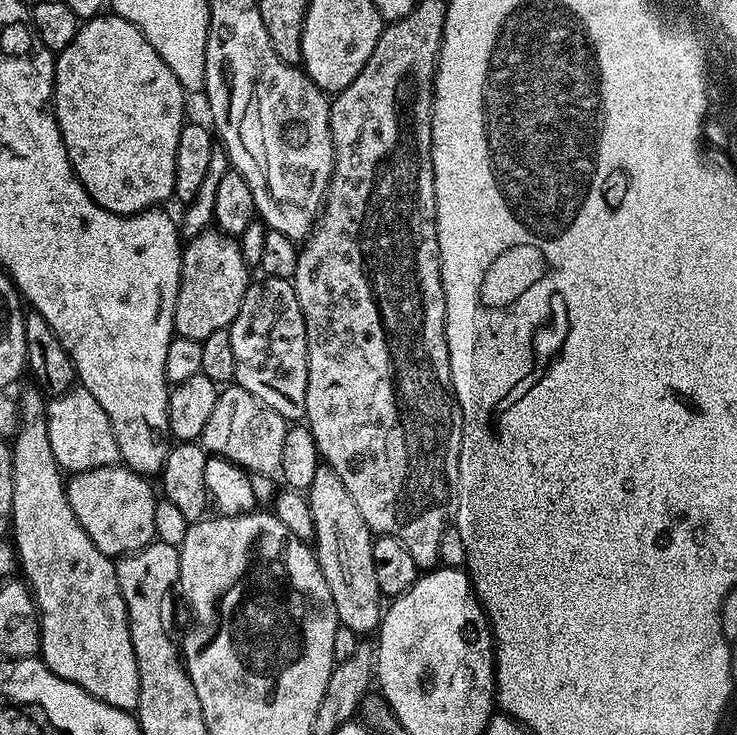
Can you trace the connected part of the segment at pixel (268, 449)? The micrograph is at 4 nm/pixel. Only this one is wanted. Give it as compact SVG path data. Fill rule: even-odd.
M228 386L221 391L214 414L210 414L210 422L206 422L202 447L213 457L237 464L249 474L276 474L280 470L288 429L286 421L270 410L266 402L254 398L254 394L242 387Z

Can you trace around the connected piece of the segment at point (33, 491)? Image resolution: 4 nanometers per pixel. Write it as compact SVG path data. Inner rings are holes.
M35 387L32 388L26 389L21 396L18 396L20 427L17 428L15 437L10 444L12 453L12 523L10 525L10 540L16 549L19 571L21 573L24 571L22 573L23 579L28 587L31 588L32 597L36 599L36 610L40 613L40 650L38 656L58 678L62 678L66 682L74 682L79 688L90 693L95 700L101 700L115 708L132 710L135 709L138 702L140 683L138 682L138 662L134 658L134 646L132 645L130 630L128 629L128 611L124 605L126 592L125 589L118 586L115 563L109 556L102 554L102 550L98 550L98 546L94 546L94 542L86 534L86 530L82 530L82 526L70 506L65 473L55 460L54 453L50 448L50 439L47 433L47 414L45 412L46 400Z

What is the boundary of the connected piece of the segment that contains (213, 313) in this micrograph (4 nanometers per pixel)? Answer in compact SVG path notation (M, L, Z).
M207 230L185 243L180 257L180 289L173 329L180 334L209 334L229 329L236 320L250 283L240 241L219 230Z

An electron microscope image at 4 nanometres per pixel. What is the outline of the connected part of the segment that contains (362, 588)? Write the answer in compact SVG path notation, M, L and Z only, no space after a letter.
M320 467L306 495L310 514L314 514L314 551L334 598L337 621L358 634L375 633L382 619L382 597L378 577L374 575L373 531L358 506L354 506L354 498L350 498L346 486L342 486L342 478L332 468Z

